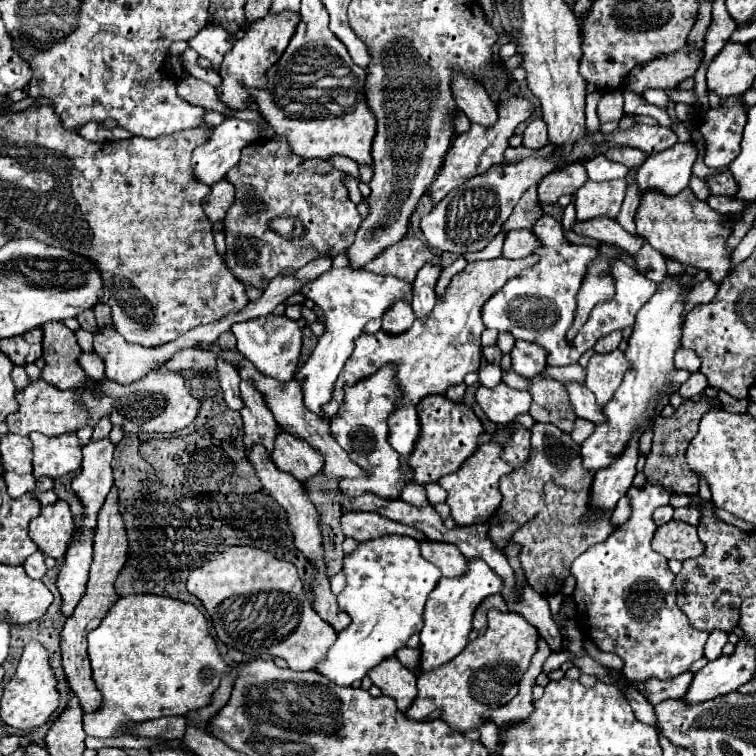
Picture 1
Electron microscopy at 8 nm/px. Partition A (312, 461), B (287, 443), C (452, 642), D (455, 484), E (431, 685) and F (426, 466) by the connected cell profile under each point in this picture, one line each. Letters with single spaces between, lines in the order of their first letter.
A B
C
D
E
F

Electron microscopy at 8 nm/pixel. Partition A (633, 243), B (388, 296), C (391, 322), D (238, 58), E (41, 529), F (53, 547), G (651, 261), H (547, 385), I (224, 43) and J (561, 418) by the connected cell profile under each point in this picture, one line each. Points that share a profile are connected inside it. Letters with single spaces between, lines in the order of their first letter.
A
B
C
D
E F
G
H J
I

